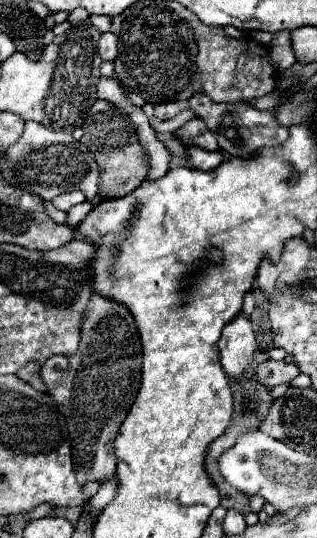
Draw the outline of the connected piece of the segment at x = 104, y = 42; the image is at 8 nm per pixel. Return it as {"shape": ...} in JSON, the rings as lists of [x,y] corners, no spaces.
{"shape":[[[103,32],[99,38],[99,54],[103,60],[113,60],[117,56],[117,38],[111,32]]]}

